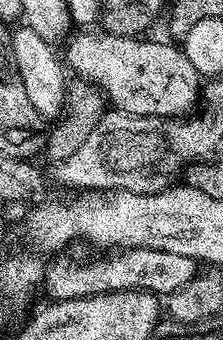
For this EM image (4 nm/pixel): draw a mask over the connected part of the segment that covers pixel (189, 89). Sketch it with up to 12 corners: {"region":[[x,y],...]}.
{"region":[[73,34],[62,59],[115,110],[197,110],[202,77],[175,42]]}

